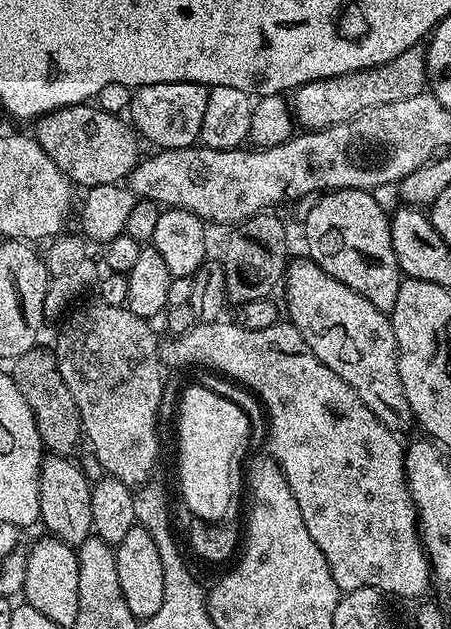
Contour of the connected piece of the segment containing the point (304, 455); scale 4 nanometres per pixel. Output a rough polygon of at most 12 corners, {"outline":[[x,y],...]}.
{"outline":[[290,321],[199,322],[168,363],[236,378],[341,592],[433,571],[404,443]]}

